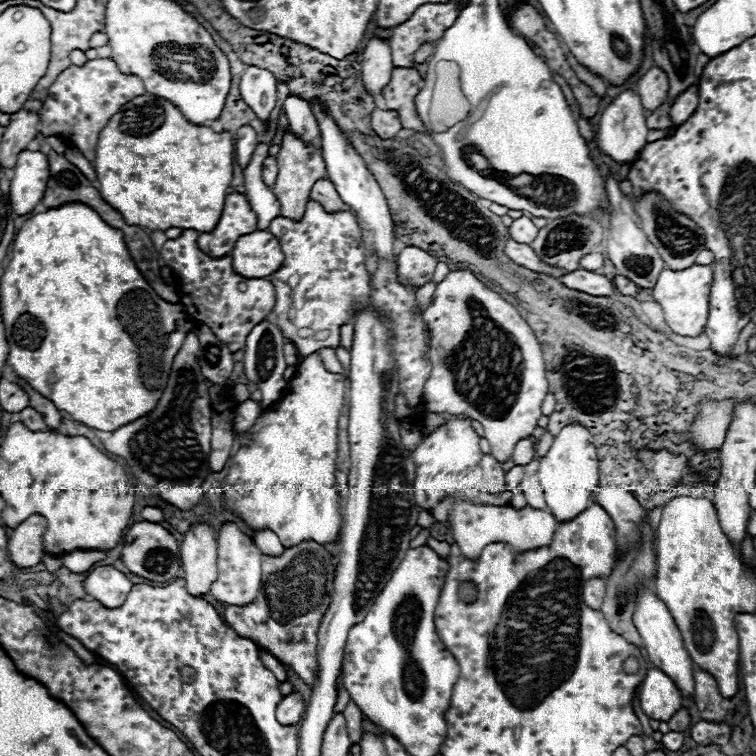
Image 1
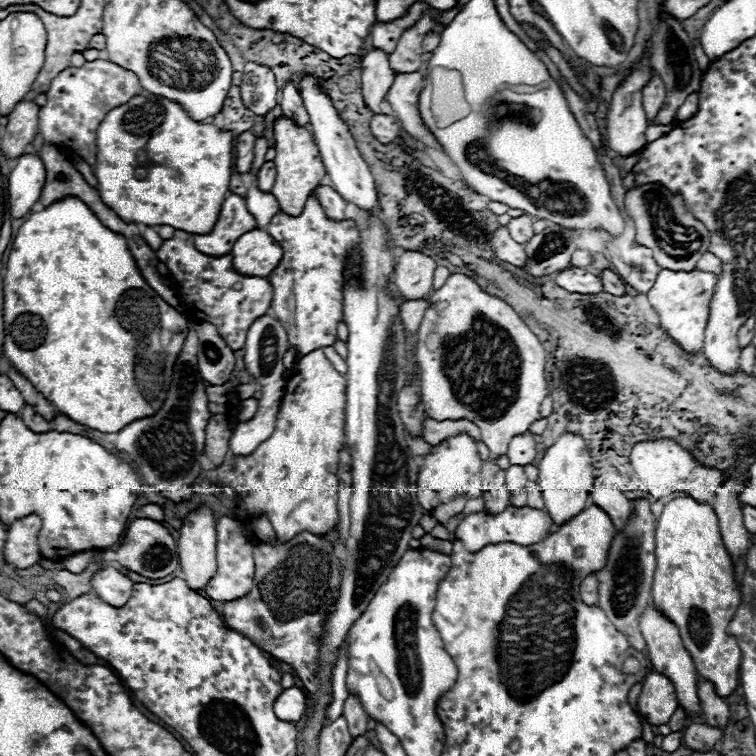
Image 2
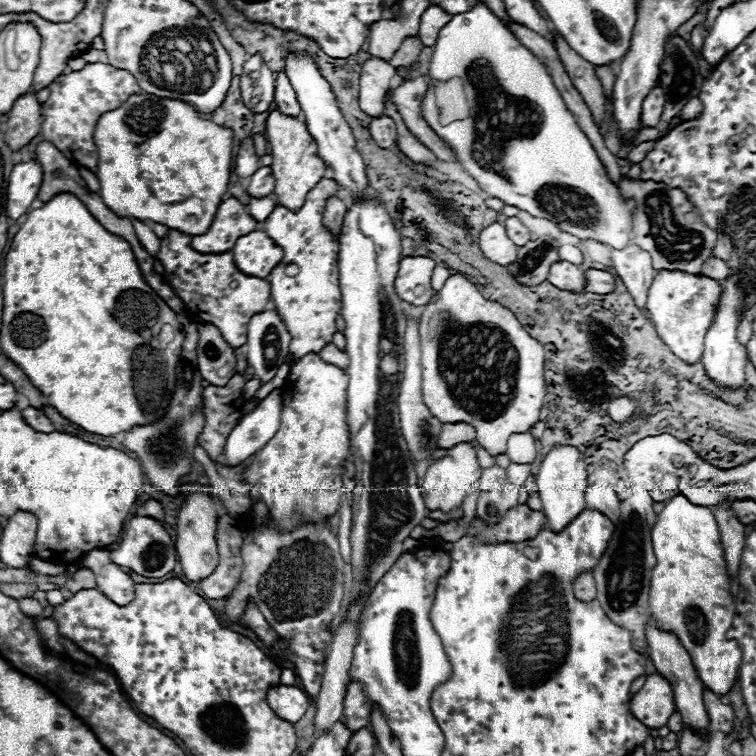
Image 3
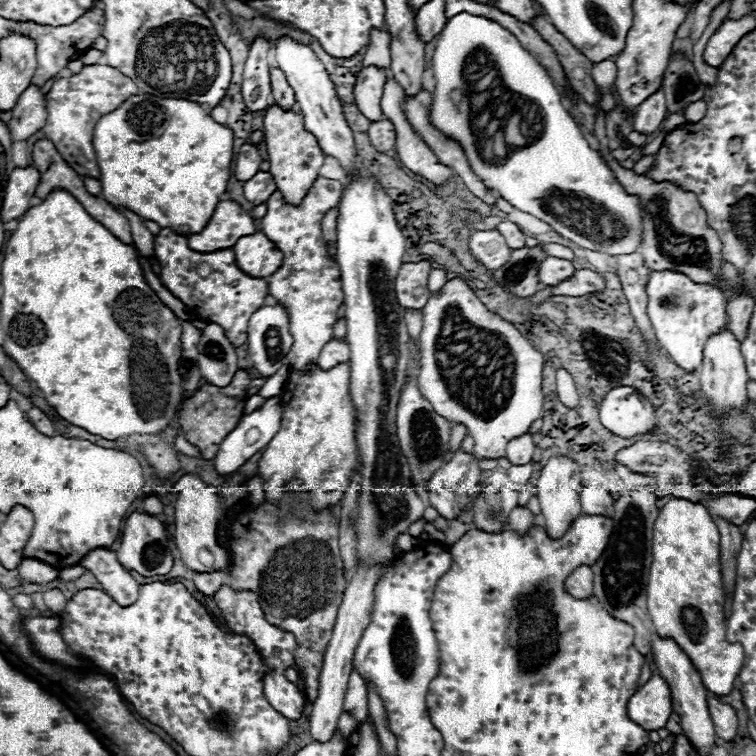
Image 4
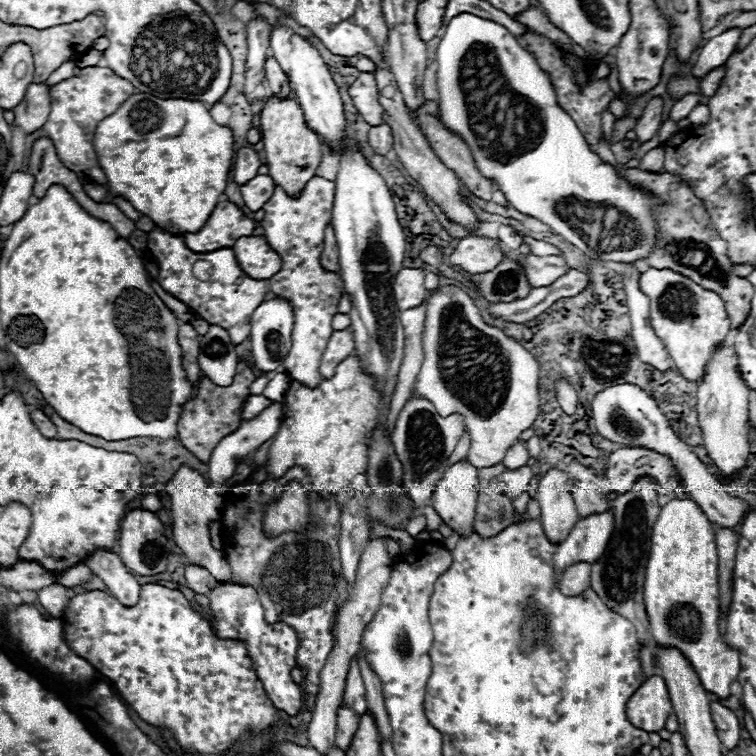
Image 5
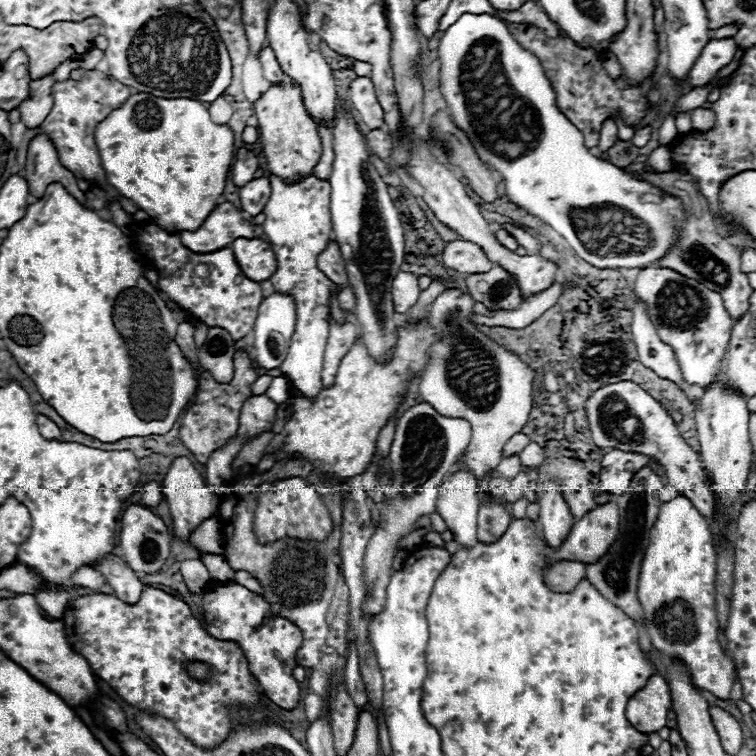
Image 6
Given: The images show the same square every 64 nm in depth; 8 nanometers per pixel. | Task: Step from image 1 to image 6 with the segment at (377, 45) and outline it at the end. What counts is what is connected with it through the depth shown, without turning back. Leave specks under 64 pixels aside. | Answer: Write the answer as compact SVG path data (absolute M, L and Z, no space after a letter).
M358 76L348 88L348 98L368 130L376 130L384 126L384 110L376 100L376 92L370 76Z

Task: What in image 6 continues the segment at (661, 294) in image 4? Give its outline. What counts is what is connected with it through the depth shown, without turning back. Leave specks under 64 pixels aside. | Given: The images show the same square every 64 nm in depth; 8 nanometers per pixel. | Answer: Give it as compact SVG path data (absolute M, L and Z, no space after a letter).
M670 268L640 270L634 292L648 304L648 314L658 338L672 346L684 380L702 388L710 386L722 368L722 356L734 326L734 320L724 308L722 296Z

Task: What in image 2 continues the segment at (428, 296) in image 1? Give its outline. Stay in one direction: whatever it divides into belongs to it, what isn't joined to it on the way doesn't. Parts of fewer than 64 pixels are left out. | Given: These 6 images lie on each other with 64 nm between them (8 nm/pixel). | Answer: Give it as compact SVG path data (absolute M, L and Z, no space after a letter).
M428 298L426 300L410 300L410 302L402 304L400 314L402 314L406 330L410 330L412 334L418 332L418 326L420 326L420 320L422 320L426 308L428 308Z

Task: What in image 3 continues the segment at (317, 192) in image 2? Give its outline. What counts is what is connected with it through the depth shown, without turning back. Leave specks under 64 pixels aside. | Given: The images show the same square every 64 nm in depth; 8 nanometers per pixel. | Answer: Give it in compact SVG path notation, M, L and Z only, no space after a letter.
M336 196L328 198L326 210L324 210L324 226L328 226L330 230L336 232L344 222L344 214L346 214L346 204Z

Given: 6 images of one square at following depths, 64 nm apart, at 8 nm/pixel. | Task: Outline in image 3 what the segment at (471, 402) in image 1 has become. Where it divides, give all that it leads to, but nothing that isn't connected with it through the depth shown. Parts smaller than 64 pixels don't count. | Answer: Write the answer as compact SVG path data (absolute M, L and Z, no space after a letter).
M450 276L438 290L420 318L422 346L422 396L430 414L440 422L468 422L476 428L476 442L490 456L506 452L506 442L512 434L528 432L540 418L540 408L546 402L544 382L544 346L532 338L518 318L502 304L486 300L476 284L466 276Z

